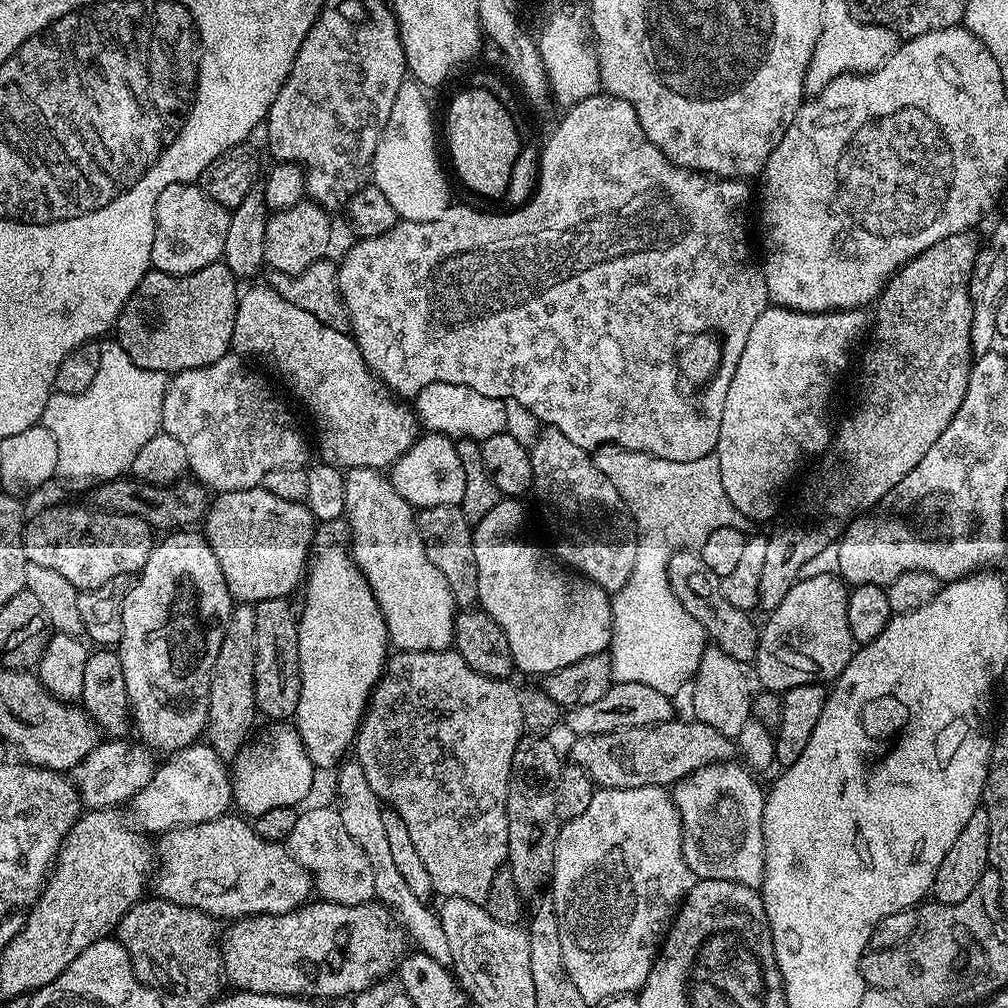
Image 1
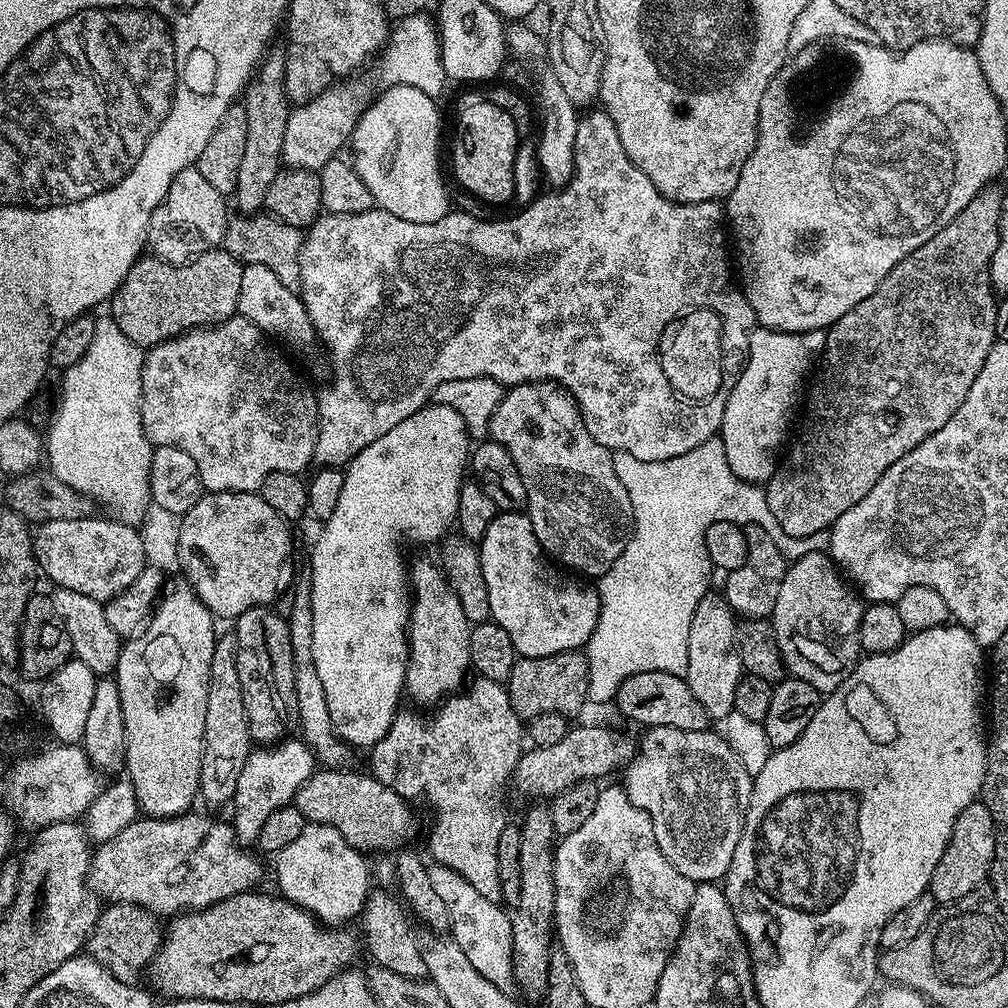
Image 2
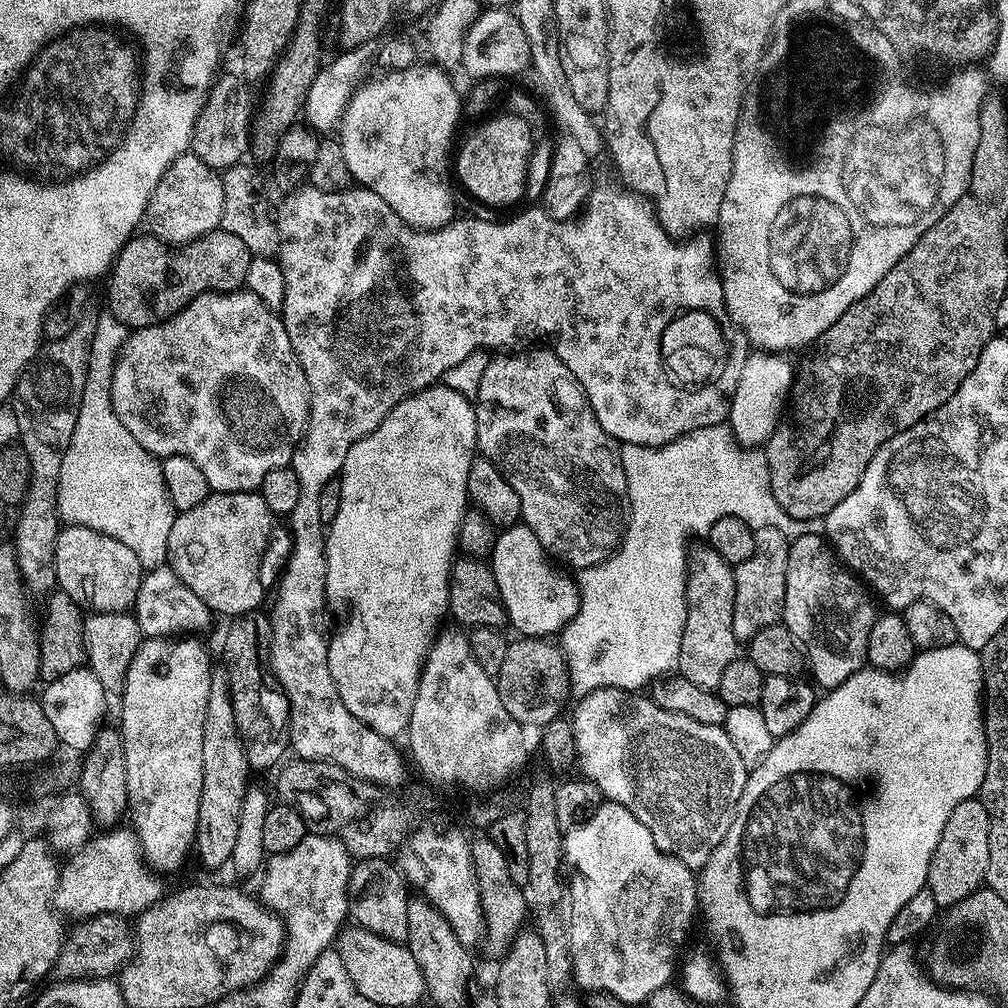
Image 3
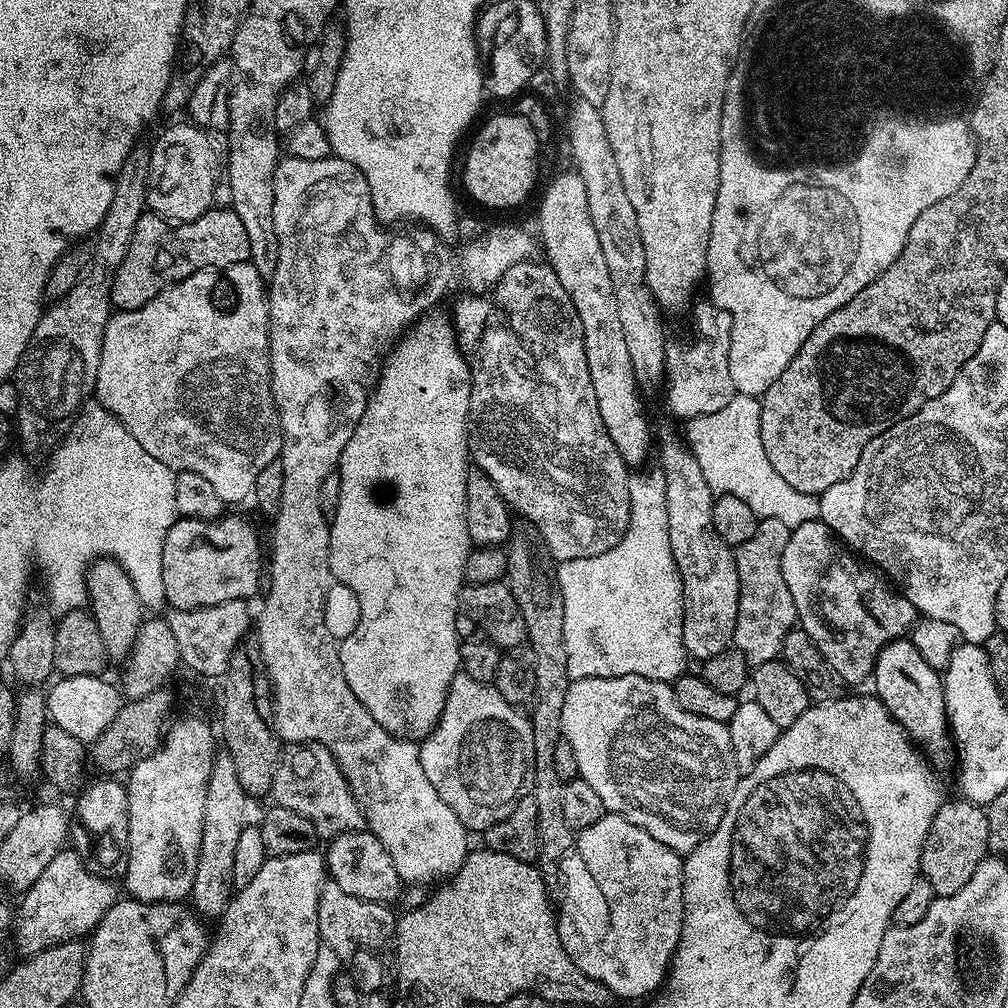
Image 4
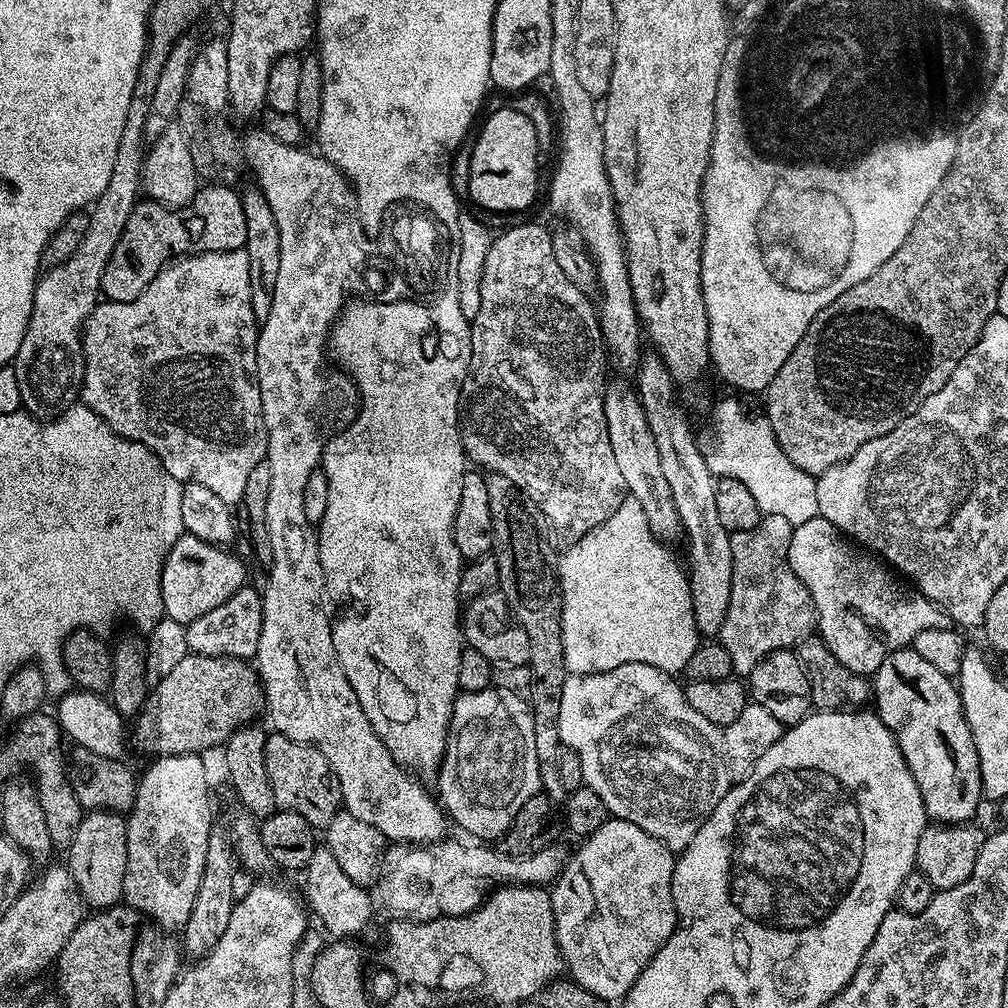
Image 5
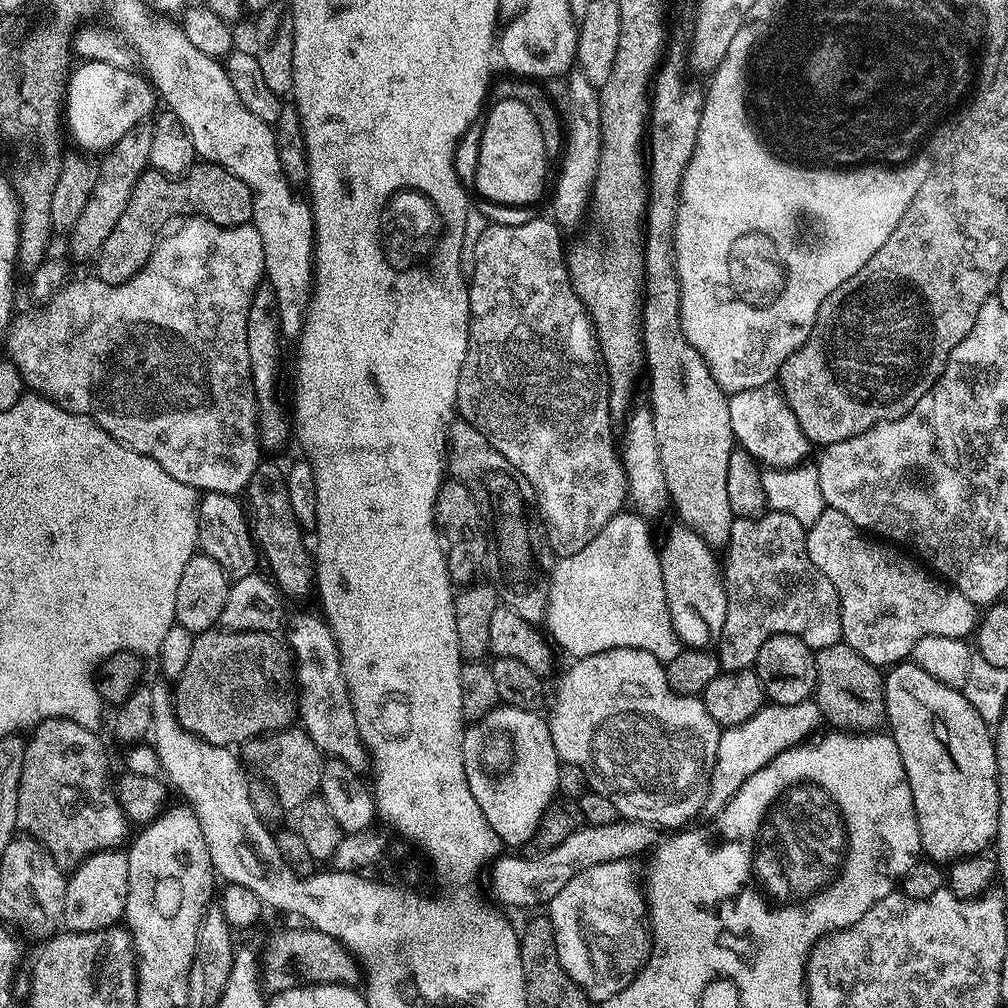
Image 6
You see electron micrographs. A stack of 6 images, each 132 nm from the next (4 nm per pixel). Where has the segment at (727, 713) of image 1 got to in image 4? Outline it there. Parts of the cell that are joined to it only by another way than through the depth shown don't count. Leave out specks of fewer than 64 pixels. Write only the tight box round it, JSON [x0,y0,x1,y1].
[660,443,738,662]

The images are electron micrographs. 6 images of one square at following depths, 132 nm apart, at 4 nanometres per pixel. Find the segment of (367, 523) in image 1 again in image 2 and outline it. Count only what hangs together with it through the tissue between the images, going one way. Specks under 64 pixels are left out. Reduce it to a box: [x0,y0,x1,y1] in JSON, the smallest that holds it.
[404,560,473,706]

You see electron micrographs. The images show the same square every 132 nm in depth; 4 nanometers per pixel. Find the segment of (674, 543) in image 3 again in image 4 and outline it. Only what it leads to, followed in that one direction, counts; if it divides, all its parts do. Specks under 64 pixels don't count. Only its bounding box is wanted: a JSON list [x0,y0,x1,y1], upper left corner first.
[554,394,819,682]

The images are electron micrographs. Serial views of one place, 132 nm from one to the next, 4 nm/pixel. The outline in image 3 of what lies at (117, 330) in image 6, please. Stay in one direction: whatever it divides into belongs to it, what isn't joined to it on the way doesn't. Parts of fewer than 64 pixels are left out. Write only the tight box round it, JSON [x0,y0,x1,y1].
[112,290,308,492]

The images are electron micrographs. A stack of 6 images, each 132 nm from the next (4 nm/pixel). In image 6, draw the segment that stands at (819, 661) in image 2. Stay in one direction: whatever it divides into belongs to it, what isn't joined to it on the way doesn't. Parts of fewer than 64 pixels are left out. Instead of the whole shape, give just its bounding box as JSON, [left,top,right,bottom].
[806,507,978,666]

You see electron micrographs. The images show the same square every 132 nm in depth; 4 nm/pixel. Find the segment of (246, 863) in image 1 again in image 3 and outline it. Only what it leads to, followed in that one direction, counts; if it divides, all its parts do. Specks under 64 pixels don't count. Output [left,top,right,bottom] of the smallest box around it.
[52,826,162,922]

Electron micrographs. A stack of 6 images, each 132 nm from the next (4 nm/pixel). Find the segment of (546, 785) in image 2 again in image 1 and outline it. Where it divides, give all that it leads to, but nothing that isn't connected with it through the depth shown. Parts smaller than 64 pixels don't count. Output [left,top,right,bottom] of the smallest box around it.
[571,718,734,788]

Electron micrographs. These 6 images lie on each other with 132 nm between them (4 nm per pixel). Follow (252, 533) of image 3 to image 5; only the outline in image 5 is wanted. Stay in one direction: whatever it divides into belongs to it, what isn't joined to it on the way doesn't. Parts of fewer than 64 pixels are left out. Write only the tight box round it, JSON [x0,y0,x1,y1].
[162,534,245,626]

